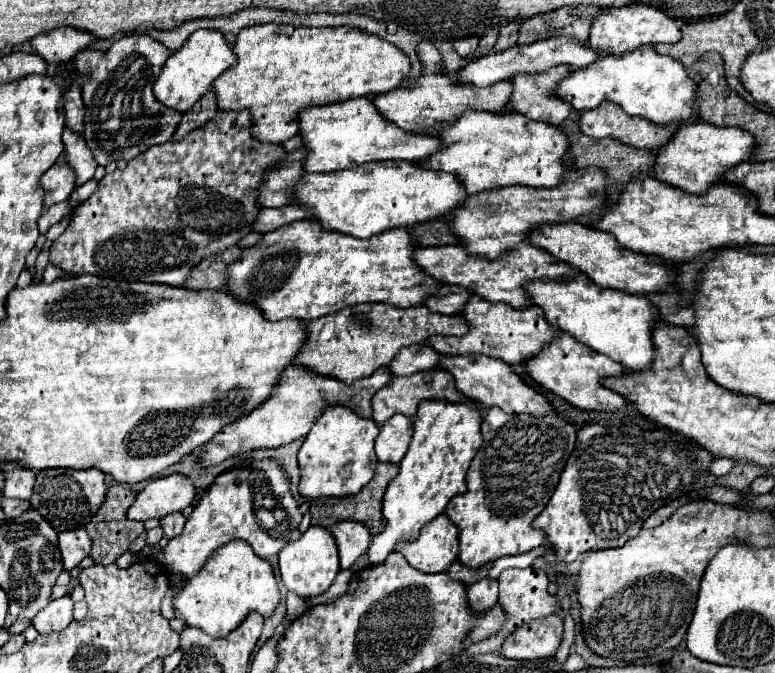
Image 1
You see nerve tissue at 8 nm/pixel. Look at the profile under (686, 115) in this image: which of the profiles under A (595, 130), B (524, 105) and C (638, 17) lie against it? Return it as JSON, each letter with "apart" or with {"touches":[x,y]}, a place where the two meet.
{"A":{"touches":[629,114]},"B":{"touches":[560,96]},"C":{"touches":[627,52]}}

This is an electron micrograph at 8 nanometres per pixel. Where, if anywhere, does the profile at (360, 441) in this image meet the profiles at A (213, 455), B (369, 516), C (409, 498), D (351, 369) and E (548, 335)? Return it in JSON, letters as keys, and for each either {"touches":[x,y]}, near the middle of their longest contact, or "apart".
{"A":{"touches":[334,405]},"B":{"touches":[351,494]},"C":"apart","D":"apart","E":"apart"}

